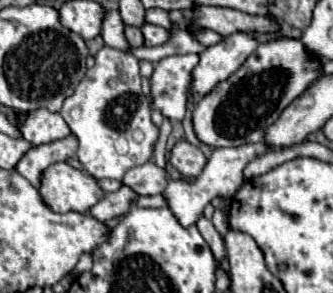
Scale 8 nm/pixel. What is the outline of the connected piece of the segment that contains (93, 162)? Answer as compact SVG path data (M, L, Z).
M107 45L95 55L95 65L91 69L87 69L85 79L75 87L73 95L65 99L59 113L63 115L65 123L69 125L69 129L79 139L77 159L97 179L117 179L117 181L121 181L123 175L131 167L143 165L151 159L153 147L159 139L159 129L151 121L151 103L141 91L139 59L135 59L131 53L113 49L113 47L107 47Z

